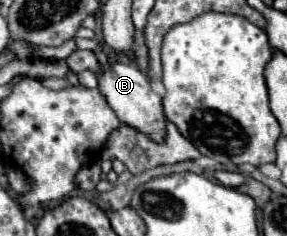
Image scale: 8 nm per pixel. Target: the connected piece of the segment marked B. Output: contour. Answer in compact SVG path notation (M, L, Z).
M112 63L98 77L98 89L106 97L108 105L114 109L120 123L138 127L138 131L146 131L150 139L162 139L162 135L166 135L166 115L162 111L162 97L152 91L148 77L134 63Z

